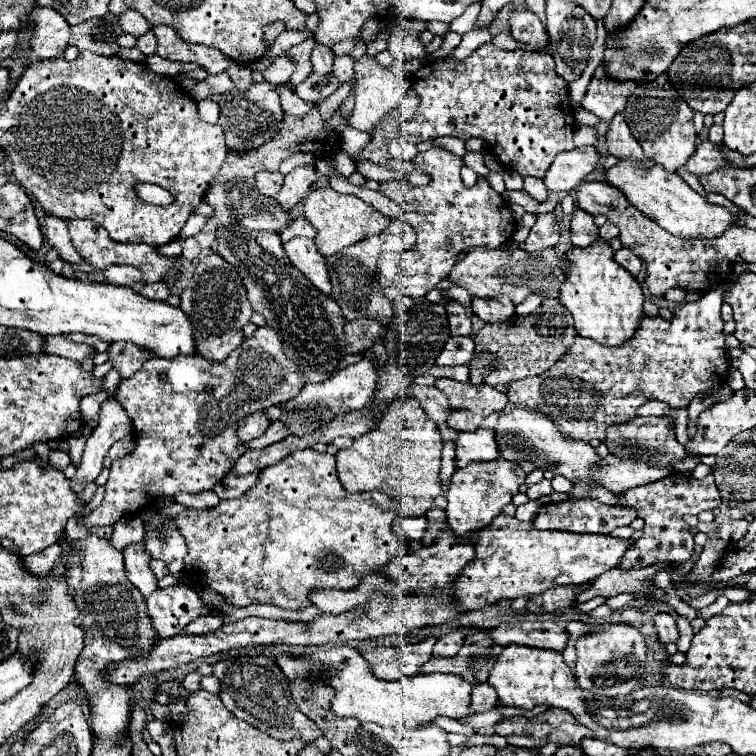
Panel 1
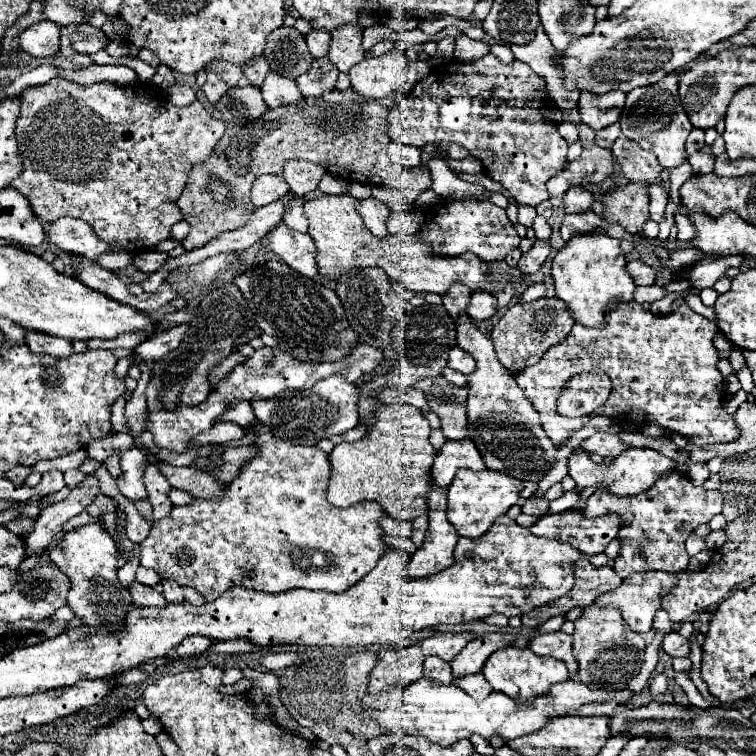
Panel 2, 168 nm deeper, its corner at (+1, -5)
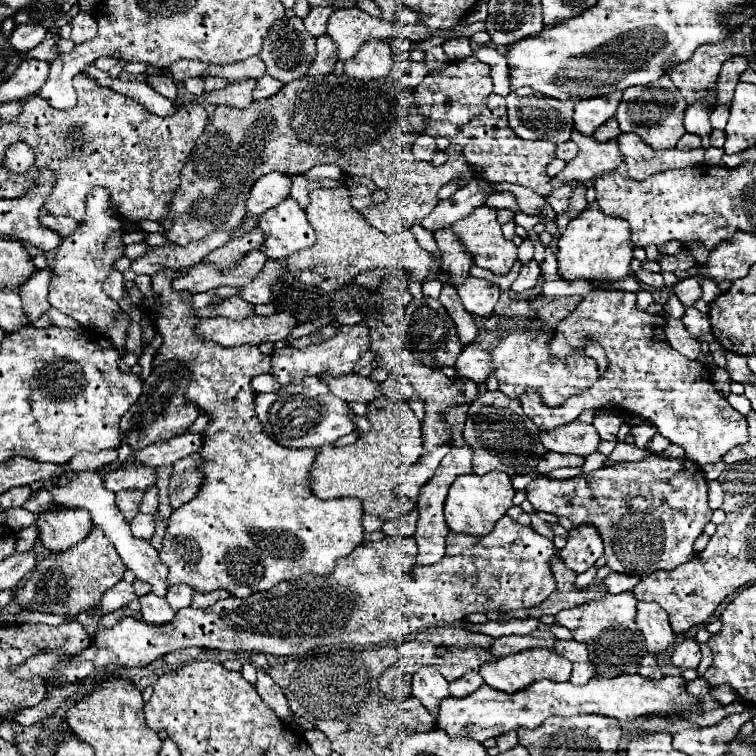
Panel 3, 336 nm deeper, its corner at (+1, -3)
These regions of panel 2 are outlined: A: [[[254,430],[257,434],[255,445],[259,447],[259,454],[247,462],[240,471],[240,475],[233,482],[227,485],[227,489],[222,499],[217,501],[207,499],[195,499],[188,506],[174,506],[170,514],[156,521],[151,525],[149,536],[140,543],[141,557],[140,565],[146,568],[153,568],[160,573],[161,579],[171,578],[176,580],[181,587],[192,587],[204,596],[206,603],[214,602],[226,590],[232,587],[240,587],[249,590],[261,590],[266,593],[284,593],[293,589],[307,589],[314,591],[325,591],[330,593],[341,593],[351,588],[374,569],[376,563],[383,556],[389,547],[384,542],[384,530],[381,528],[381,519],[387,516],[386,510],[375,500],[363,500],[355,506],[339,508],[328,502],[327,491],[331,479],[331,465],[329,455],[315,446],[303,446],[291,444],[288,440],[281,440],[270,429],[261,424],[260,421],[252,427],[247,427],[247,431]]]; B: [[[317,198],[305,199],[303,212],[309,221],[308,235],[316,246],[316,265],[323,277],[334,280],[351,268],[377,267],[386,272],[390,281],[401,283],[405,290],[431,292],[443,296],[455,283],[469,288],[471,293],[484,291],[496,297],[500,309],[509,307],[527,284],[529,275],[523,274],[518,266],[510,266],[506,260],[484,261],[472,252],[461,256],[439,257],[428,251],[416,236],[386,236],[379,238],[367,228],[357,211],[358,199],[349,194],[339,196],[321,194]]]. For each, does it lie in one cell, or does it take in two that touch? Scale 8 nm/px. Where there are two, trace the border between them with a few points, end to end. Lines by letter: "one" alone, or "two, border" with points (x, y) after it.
A: one
B: one

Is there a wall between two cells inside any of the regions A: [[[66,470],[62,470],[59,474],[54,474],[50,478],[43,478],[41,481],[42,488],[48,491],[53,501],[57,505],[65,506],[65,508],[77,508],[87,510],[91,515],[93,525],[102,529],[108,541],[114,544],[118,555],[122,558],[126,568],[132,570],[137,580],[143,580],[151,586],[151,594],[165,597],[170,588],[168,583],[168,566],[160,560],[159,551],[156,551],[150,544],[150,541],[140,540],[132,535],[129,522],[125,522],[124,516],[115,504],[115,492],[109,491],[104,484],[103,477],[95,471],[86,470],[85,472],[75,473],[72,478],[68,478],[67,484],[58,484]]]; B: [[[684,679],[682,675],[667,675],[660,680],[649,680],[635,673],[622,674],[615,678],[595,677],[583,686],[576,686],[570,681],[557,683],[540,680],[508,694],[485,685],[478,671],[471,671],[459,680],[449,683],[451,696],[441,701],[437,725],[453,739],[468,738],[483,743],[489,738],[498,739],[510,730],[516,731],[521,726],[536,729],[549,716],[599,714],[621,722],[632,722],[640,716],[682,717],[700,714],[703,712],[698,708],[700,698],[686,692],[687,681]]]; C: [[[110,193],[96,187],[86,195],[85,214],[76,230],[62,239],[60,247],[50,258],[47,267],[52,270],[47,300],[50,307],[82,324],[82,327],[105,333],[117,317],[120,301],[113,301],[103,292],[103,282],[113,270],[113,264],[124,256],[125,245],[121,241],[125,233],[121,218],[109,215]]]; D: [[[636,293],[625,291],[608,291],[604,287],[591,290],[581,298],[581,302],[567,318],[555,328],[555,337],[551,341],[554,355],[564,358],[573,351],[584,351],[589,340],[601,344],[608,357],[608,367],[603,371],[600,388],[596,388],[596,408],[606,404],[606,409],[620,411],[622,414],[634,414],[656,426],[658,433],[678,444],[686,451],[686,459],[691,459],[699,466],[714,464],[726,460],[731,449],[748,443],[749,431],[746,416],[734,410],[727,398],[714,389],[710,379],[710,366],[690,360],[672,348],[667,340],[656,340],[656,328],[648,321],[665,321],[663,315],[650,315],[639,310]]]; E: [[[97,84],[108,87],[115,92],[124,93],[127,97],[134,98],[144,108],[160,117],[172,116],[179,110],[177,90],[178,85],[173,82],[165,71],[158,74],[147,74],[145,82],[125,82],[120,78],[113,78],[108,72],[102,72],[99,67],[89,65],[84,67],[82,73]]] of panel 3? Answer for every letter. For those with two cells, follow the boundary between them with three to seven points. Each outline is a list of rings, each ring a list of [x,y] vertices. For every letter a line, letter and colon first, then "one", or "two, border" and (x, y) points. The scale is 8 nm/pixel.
A: one
B: two, border (484, 686), (462, 697), (451, 696)
C: one
D: one
E: two, border (146, 81), (165, 97), (176, 101)

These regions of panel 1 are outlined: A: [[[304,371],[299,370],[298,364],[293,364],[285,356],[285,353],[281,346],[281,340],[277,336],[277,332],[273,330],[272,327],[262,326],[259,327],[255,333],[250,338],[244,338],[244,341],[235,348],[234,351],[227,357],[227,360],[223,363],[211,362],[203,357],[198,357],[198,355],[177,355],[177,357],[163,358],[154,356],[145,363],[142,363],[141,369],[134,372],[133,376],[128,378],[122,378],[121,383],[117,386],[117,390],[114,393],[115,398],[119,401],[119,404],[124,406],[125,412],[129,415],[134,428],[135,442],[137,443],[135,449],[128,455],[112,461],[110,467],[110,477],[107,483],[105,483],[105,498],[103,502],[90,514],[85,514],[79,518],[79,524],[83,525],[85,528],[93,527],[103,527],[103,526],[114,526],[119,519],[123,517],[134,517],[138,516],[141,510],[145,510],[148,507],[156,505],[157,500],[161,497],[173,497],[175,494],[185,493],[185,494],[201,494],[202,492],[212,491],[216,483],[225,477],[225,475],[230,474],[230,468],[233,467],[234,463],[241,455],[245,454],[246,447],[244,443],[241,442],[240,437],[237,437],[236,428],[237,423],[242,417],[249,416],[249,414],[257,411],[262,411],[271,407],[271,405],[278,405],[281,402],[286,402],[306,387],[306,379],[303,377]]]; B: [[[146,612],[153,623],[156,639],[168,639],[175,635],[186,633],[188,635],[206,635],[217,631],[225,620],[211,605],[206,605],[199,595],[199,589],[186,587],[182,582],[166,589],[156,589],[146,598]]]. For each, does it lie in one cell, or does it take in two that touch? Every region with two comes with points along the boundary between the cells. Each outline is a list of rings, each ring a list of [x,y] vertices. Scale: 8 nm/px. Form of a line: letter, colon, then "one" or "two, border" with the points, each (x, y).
A: one
B: two, border (218, 613), (195, 618), (183, 630), (184, 632)

